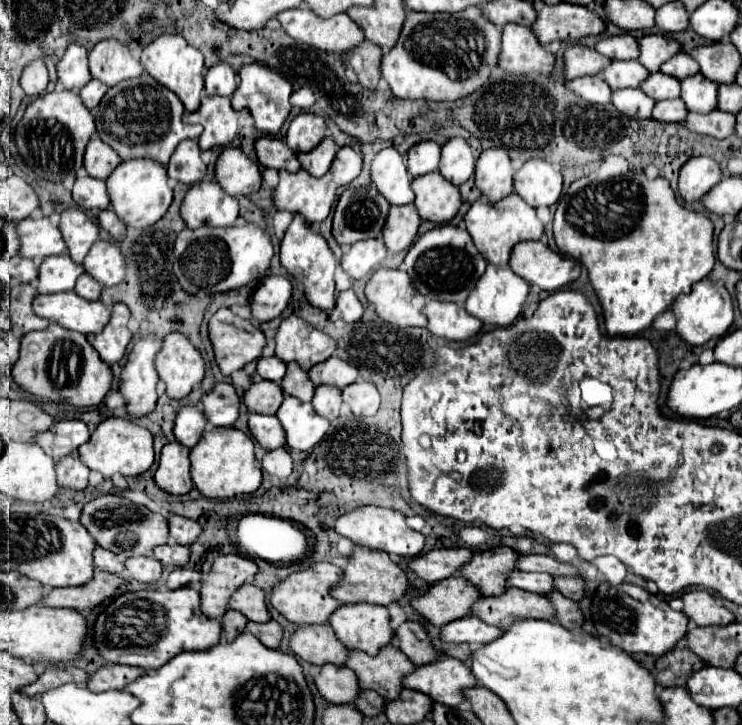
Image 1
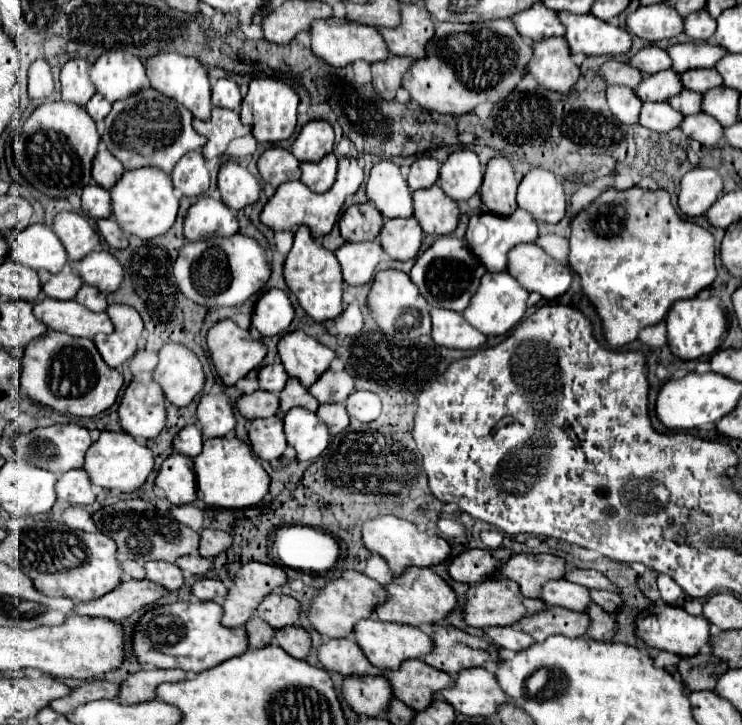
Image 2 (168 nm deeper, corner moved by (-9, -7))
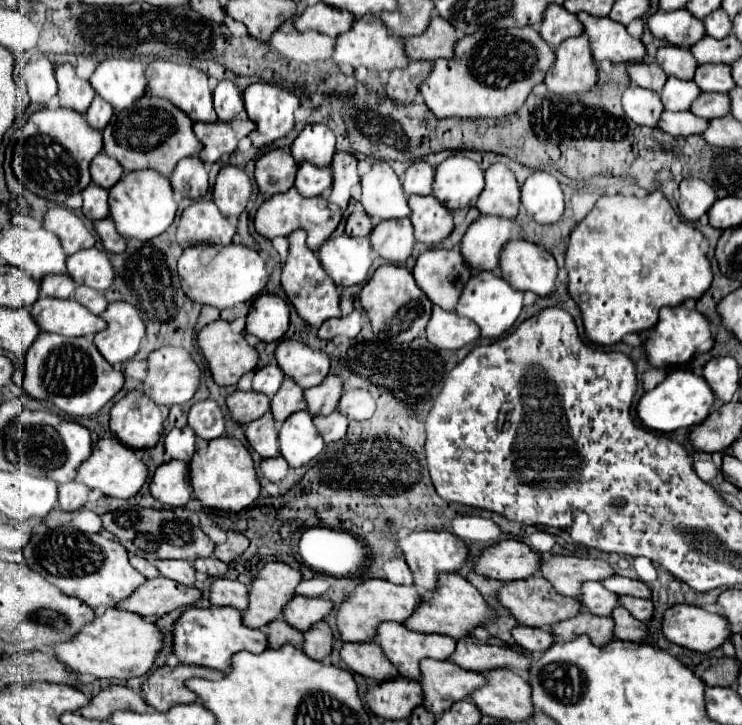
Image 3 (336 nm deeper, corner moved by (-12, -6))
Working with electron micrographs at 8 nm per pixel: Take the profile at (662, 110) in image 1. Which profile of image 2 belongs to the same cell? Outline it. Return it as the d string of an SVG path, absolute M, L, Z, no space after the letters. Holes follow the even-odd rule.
M699 112L695 116L685 116L681 130L689 138L693 138L705 146L719 146L725 142L725 136L721 136L723 126L717 120L713 120L713 116L705 114L705 112Z

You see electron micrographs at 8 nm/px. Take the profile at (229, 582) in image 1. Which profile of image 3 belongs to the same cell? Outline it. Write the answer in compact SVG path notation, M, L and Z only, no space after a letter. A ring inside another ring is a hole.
M266 563L252 579L248 597L248 609L242 613L246 627L264 627L266 623L282 615L288 599L294 597L296 585L302 581L302 573L286 563Z

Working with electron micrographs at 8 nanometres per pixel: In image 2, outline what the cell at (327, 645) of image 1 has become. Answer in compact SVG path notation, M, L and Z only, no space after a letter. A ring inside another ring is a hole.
M353 638L341 640L325 640L319 646L319 662L325 670L339 672L343 676L359 676L359 674L381 674L381 670L365 658L359 644Z

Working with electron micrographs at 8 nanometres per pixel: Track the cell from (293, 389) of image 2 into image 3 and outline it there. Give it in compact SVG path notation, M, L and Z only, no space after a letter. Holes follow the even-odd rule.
M286 377L278 395L272 399L272 413L274 413L274 419L280 427L280 423L284 423L294 411L302 411L302 409L308 409L308 403L304 399L304 389L300 389L300 385Z

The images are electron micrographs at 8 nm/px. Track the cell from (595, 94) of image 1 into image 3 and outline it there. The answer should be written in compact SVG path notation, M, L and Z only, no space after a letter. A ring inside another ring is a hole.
M632 85L622 95L622 109L636 125L656 127L660 119L660 111L664 107L656 91Z

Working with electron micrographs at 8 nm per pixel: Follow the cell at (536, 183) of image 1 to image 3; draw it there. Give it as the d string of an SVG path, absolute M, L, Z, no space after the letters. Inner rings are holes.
M534 171L522 185L522 205L534 221L542 225L556 223L564 213L558 179L548 171Z

